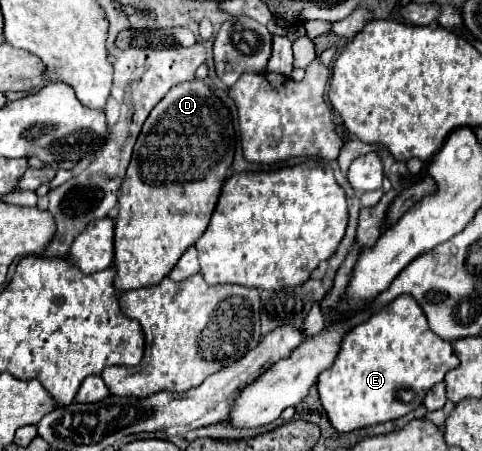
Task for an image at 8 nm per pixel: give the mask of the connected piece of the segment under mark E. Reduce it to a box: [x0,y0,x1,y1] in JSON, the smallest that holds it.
[316,296,456,434]

